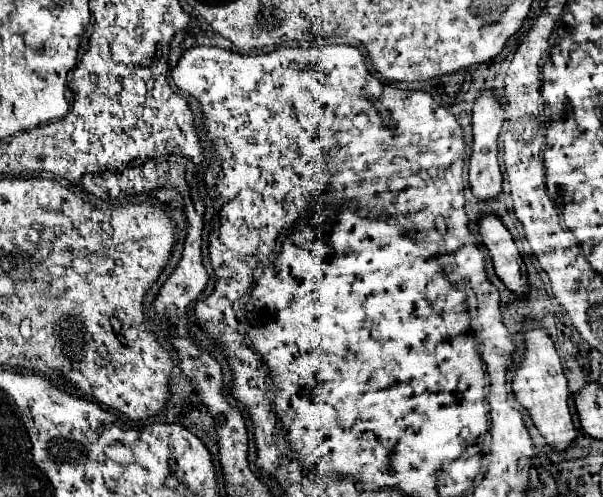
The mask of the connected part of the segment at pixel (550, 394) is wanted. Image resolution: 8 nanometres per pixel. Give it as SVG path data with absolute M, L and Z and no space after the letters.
M531 328L525 332L525 360L519 368L515 368L515 380L513 380L513 394L517 402L529 412L531 422L541 432L541 436L547 440L547 444L555 452L565 452L571 448L571 444L577 440L577 430L571 420L569 412L569 388L567 378L561 368L561 360L555 352L553 340L547 336L545 330Z

